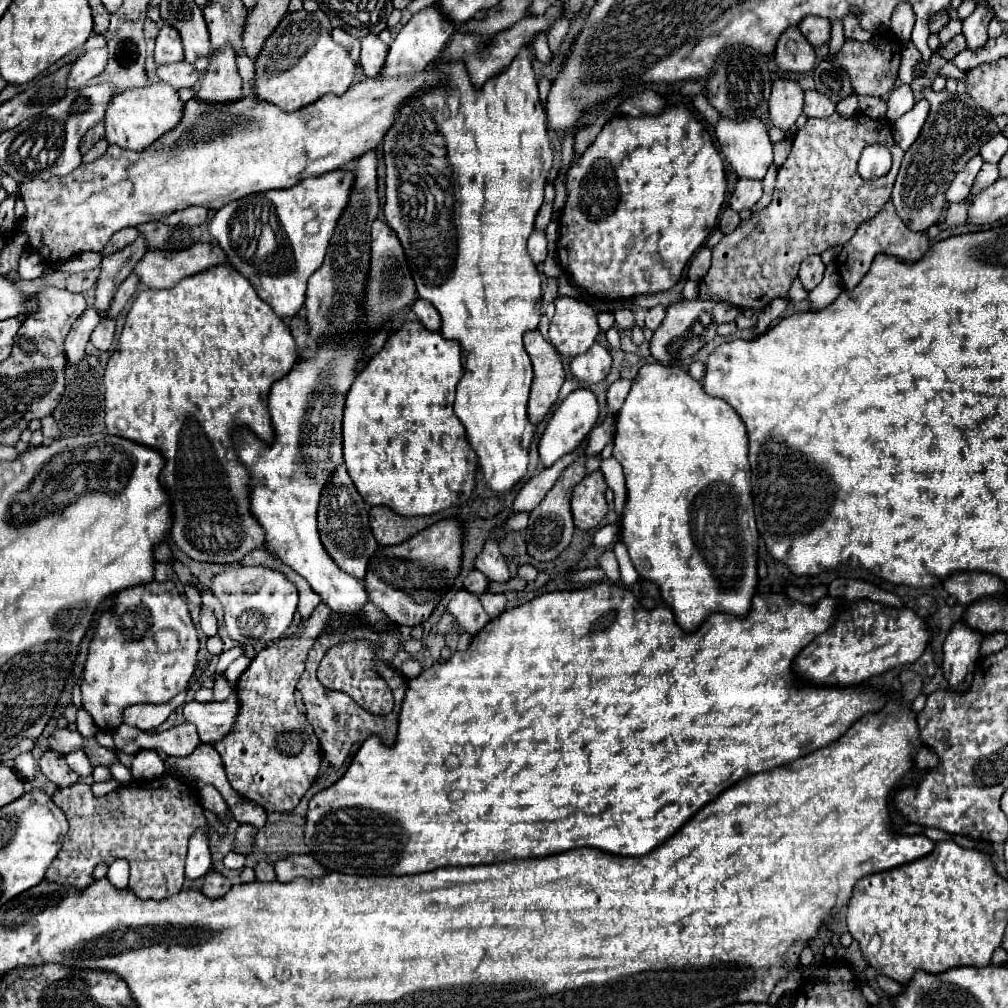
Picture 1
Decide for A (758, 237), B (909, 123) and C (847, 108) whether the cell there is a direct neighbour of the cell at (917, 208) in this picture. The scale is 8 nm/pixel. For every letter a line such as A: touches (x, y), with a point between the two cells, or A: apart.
A: touches (893, 186)
B: touches (923, 125)
C: apart

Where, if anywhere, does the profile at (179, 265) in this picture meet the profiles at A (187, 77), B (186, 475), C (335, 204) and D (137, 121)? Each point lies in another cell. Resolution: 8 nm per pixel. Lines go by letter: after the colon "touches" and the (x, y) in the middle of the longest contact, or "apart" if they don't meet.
A: apart
B: touches (184, 277)
C: touches (220, 247)
D: apart

